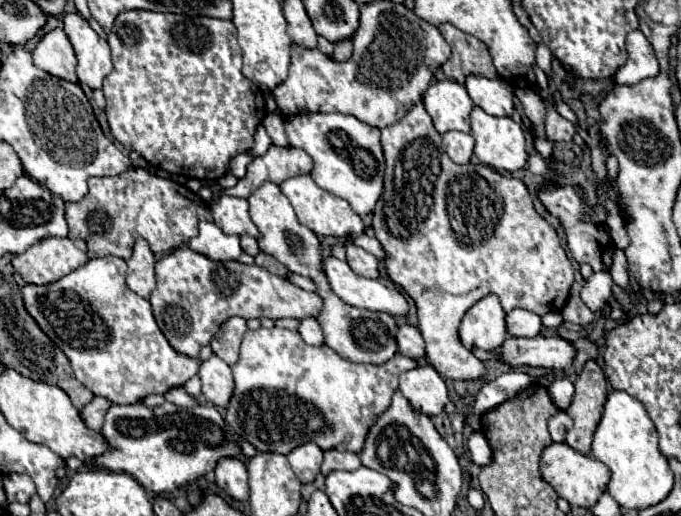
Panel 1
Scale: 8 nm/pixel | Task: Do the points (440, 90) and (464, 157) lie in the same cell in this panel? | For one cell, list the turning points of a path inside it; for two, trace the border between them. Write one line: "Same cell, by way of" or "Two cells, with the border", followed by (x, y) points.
Two cells, with the border (442, 134), (445, 134), (447, 131), (452, 130), (462, 131), (463, 133), (470, 133)

